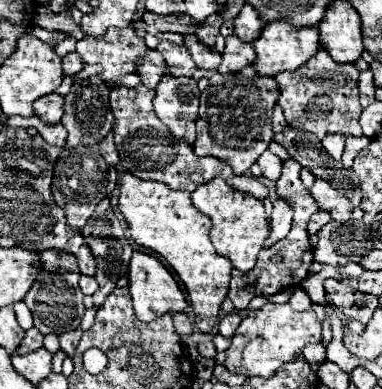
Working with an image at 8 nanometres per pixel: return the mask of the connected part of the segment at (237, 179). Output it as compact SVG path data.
M234 175L226 182L236 190L246 191L246 193L252 193L254 197L258 197L264 203L266 219L270 220L273 205L270 203L270 199L268 199L268 189L264 187L264 183L260 179L246 175Z

